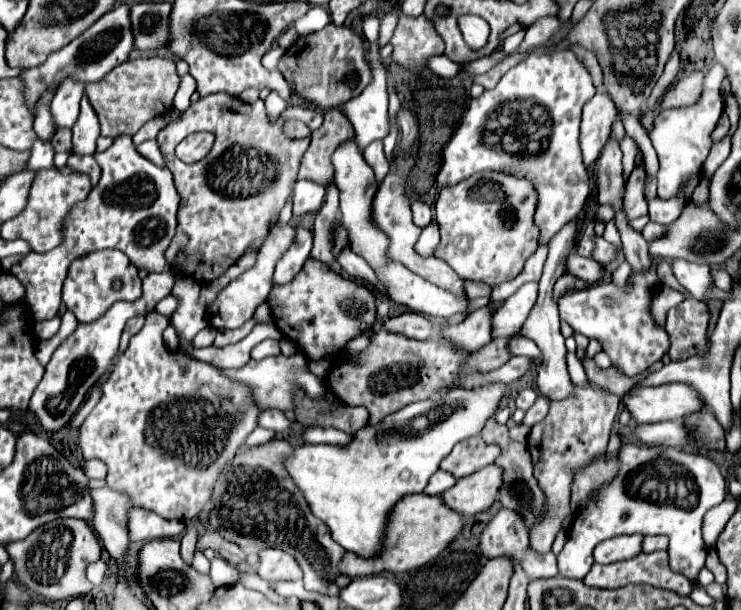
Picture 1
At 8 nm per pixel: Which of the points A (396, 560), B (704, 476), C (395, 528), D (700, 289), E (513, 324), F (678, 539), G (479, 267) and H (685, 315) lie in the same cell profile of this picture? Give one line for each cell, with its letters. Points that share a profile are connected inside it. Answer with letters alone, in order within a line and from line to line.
A C
B F
D
E
G
H

